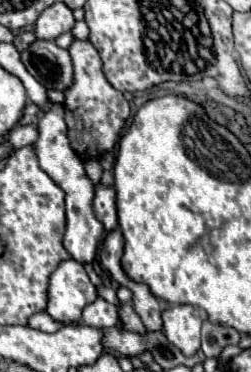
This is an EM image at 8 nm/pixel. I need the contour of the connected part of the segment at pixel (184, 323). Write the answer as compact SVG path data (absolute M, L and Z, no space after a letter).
M175 305L161 311L163 317L163 333L167 339L183 351L183 355L195 355L201 347L199 331L201 331L201 315L197 307L191 305Z

